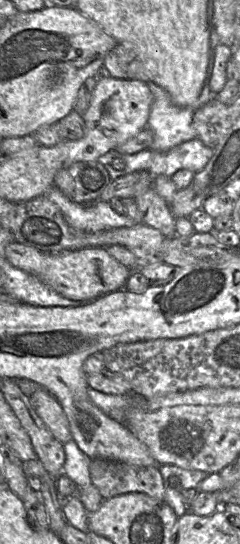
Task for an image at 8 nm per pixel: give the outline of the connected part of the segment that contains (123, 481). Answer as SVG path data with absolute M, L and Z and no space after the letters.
M102 458L91 459L89 466L91 483L103 499L131 492L164 500L165 491L158 466L139 467Z

